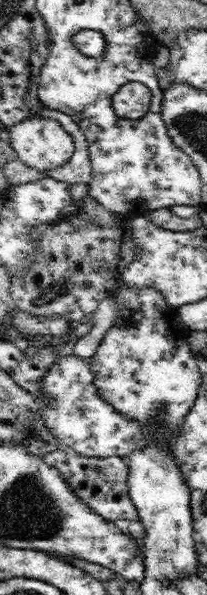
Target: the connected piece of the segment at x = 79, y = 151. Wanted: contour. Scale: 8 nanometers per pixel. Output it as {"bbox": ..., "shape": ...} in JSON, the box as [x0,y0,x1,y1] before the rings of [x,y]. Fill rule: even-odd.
{"bbox":[38,107,92,185],"shape":[[[48,107],[39,109],[38,115],[42,118],[57,120],[66,129],[66,132],[72,135],[75,144],[75,151],[70,160],[62,166],[48,171],[46,175],[53,180],[66,182],[68,185],[78,182],[88,185],[88,182],[92,180],[92,165],[90,165],[90,157],[88,156],[88,141],[82,129],[72,116]]]}

